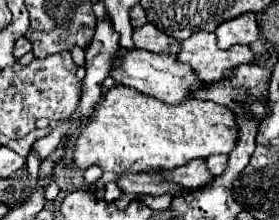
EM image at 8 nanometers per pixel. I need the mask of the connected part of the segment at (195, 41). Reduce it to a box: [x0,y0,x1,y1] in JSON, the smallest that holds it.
[177,31,253,83]

